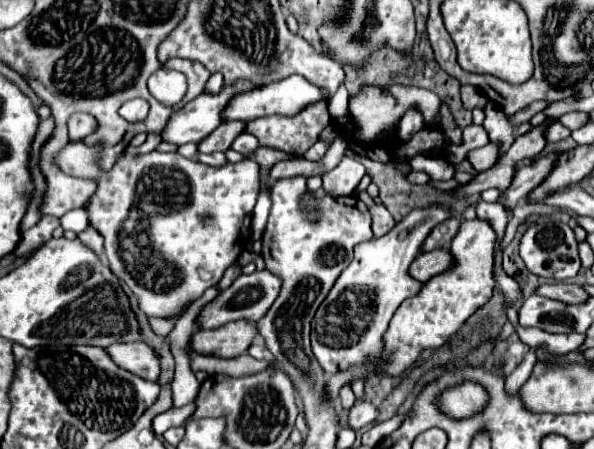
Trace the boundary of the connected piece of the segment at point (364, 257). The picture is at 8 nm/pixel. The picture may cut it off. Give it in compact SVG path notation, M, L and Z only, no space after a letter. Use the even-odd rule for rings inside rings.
M433 205L433 207L427 207L427 209L415 209L403 221L399 221L387 235L383 235L379 239L365 241L365 243L355 247L355 257L353 257L351 265L339 275L339 279L335 281L333 289L329 291L329 295L325 297L321 307L317 309L317 313L313 317L313 323L311 323L311 347L313 347L313 353L315 353L317 361L325 369L325 373L333 375L333 373L345 371L351 365L363 363L367 355L375 357L375 355L381 353L381 349L383 349L383 333L389 327L389 321L391 321L393 313L397 311L397 307L407 297L417 295L419 289L423 287L423 283L415 281L409 275L407 269L413 263L413 259L421 253L423 239L431 233L431 229L435 225L439 225L447 217L451 217L451 211L443 209L441 205Z

